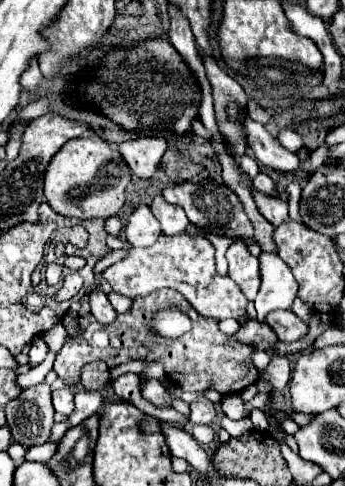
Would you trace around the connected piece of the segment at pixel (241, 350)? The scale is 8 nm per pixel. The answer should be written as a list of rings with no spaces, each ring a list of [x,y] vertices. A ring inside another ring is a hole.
[[[157,290],[149,296],[135,298],[131,312],[119,314],[113,326],[101,326],[89,314],[89,356],[83,356],[83,364],[81,358],[55,360],[53,370],[65,382],[65,386],[71,388],[81,382],[81,366],[85,366],[85,362],[103,360],[107,362],[109,368],[115,368],[135,358],[143,358],[149,362],[163,362],[167,376],[173,382],[177,382],[183,390],[203,392],[207,388],[215,388],[221,394],[235,394],[255,384],[259,378],[259,372],[251,362],[249,346],[229,334],[223,334],[217,322],[213,322],[211,318],[201,318],[201,314],[197,314],[197,310],[193,310],[193,306],[177,290]],[[161,308],[177,308],[181,312],[187,312],[187,316],[193,322],[191,332],[183,334],[177,340],[165,340],[155,336],[149,324],[153,320],[153,312],[159,312]]]

